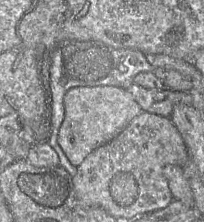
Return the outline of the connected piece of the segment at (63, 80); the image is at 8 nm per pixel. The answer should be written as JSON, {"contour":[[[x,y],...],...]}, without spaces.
{"contour":[[[65,41],[58,45],[50,58],[51,135],[48,143],[56,151],[60,165],[73,177],[77,167],[71,164],[58,143],[58,132],[64,119],[64,95],[74,87],[115,86],[127,89],[140,72],[152,72],[154,67],[136,49],[116,49],[99,41]]]}

